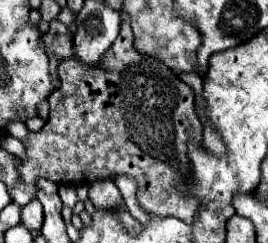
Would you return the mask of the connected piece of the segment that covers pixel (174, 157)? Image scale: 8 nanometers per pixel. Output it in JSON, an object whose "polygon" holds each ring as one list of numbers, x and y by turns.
{"polygon":[[123,17,121,33,105,53,99,67,81,65,75,57,63,61,59,65,61,87,49,95,49,119,39,133,29,133,25,139,27,161,19,161,19,173,23,181,35,183,37,177,49,179,57,185,77,185,77,183,95,183,105,179,115,179,117,175,131,175,137,179,137,201,141,209,159,217,179,217,185,223,191,223,199,199,185,193,183,185,193,179,191,161,187,155,189,137,195,143,203,143,201,139,201,121,195,115,193,89,163,63,153,57,141,55,133,47,133,31]]}

